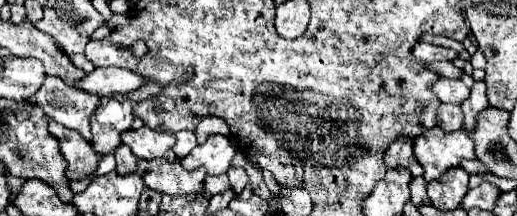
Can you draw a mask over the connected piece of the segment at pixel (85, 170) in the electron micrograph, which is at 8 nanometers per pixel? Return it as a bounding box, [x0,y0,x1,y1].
[49,120,101,180]

